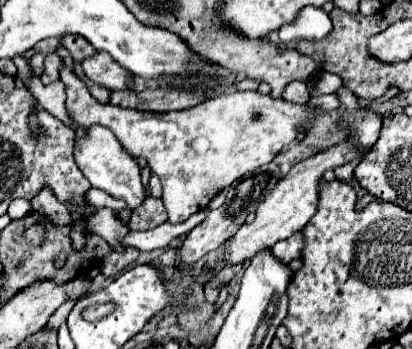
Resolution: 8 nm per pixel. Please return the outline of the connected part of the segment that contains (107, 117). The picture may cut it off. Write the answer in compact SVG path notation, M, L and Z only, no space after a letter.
M62 64L60 80L66 86L66 108L74 124L84 128L102 124L116 134L130 156L148 160L150 170L164 186L162 202L168 210L168 220L174 224L204 210L222 188L228 188L240 176L268 164L282 148L296 140L296 126L300 122L312 126L318 118L318 114L310 114L308 104L290 104L258 92L240 92L232 86L222 90L222 94L180 112L138 112L100 104L66 64Z

